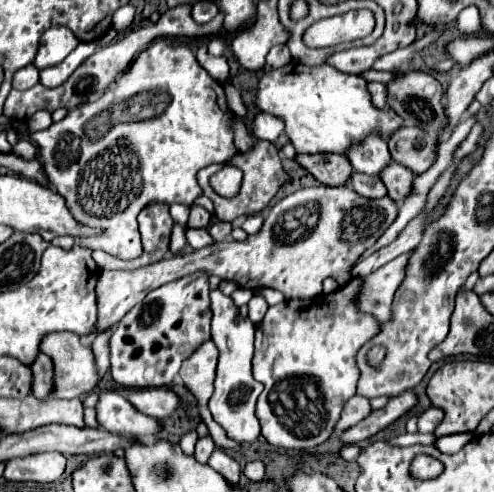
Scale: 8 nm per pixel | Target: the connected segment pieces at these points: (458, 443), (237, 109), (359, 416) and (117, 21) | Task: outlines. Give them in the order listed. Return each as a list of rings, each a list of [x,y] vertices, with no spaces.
[[[458,433],[458,435],[444,435],[436,441],[436,447],[442,451],[442,453],[458,453],[470,439],[474,437],[474,433]]]
[[[224,85],[224,91],[226,91],[226,99],[228,99],[228,105],[230,109],[238,115],[238,117],[244,117],[248,113],[244,101],[242,101],[242,95],[240,95],[240,89],[234,87],[234,85]]]
[[[354,395],[346,405],[344,405],[344,413],[336,425],[336,431],[344,431],[356,423],[360,423],[364,417],[368,417],[372,413],[370,407],[370,399],[362,397],[362,395]]]
[[[124,5],[124,7],[120,7],[114,15],[112,15],[112,27],[116,29],[116,31],[122,31],[122,29],[128,29],[130,27],[130,23],[132,23],[132,19],[134,19],[134,7],[132,5]]]

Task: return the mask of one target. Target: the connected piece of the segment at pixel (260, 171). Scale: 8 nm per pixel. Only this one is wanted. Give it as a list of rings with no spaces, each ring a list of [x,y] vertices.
[[[256,141],[254,149],[248,151],[248,153],[240,153],[232,159],[232,163],[242,169],[244,177],[242,177],[242,185],[240,185],[240,191],[236,197],[232,199],[226,199],[226,197],[220,197],[212,187],[210,187],[210,177],[220,169],[220,165],[208,165],[204,167],[200,173],[198,173],[198,181],[200,181],[200,187],[204,189],[204,195],[208,199],[212,199],[214,209],[216,209],[216,217],[220,221],[234,221],[236,217],[242,217],[242,215],[254,215],[254,213],[260,213],[268,201],[276,195],[276,191],[282,187],[284,181],[288,181],[288,175],[284,173],[282,169],[282,163],[280,163],[280,157],[278,157],[278,149],[274,143],[270,141]]]

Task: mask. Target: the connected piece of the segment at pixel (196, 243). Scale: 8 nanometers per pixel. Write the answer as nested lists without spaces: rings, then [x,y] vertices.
[[[206,228],[188,229],[186,232],[187,245],[193,249],[200,249],[210,244],[213,244],[213,238],[209,235]]]

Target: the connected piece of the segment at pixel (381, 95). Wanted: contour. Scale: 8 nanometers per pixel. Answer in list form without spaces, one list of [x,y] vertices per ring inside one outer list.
[[[370,83],[368,89],[370,89],[370,93],[372,93],[374,105],[380,105],[380,109],[386,107],[386,97],[388,97],[388,89],[386,89],[386,85],[384,85],[384,83]]]

